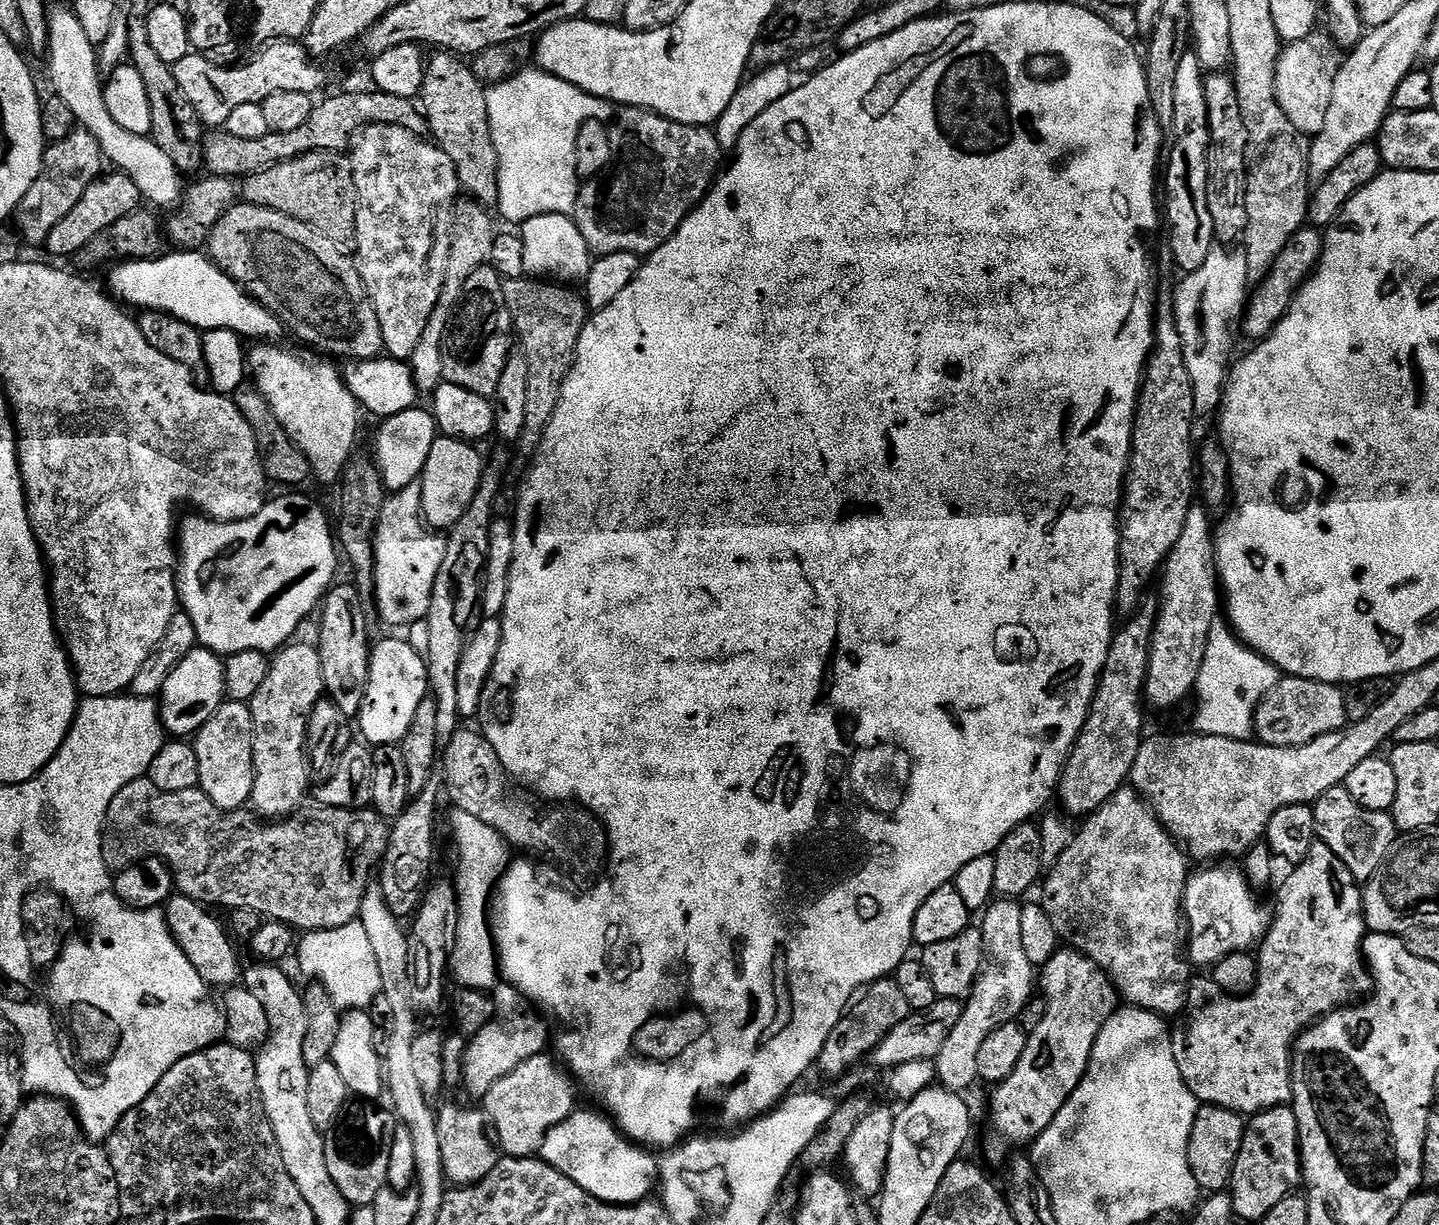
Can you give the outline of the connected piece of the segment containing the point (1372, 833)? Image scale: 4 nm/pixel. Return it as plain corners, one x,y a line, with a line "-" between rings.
1343,786
1326,790
1326,794
1319,796
1312,808
1312,813
1316,823
1317,841
1330,846
1330,850
1334,850
1338,858
1342,858
1346,870
1350,870
1350,874
1358,882
1367,882
1380,869
1384,859
1391,852
1392,845
1398,839
1391,812
1366,810
1358,806
1358,802
1350,798
1350,794

